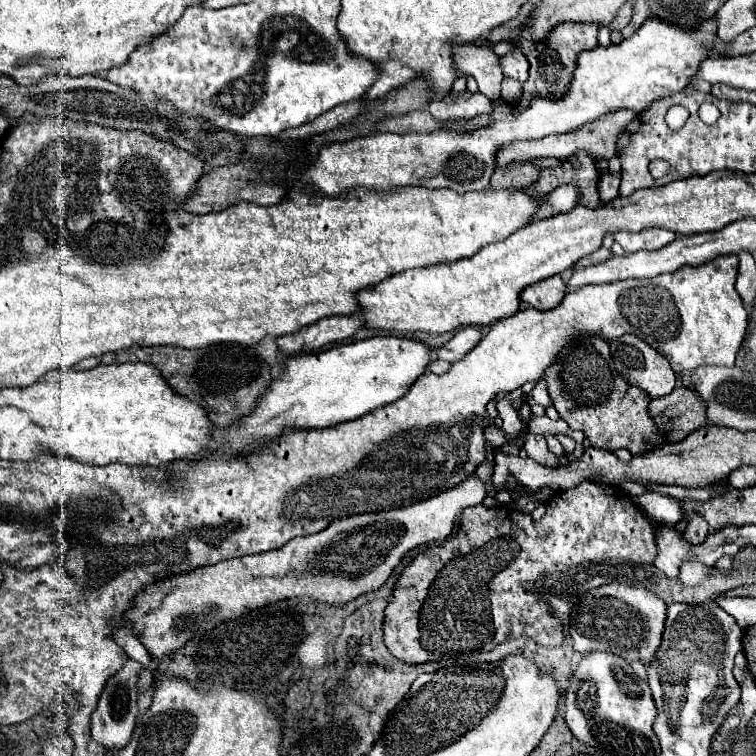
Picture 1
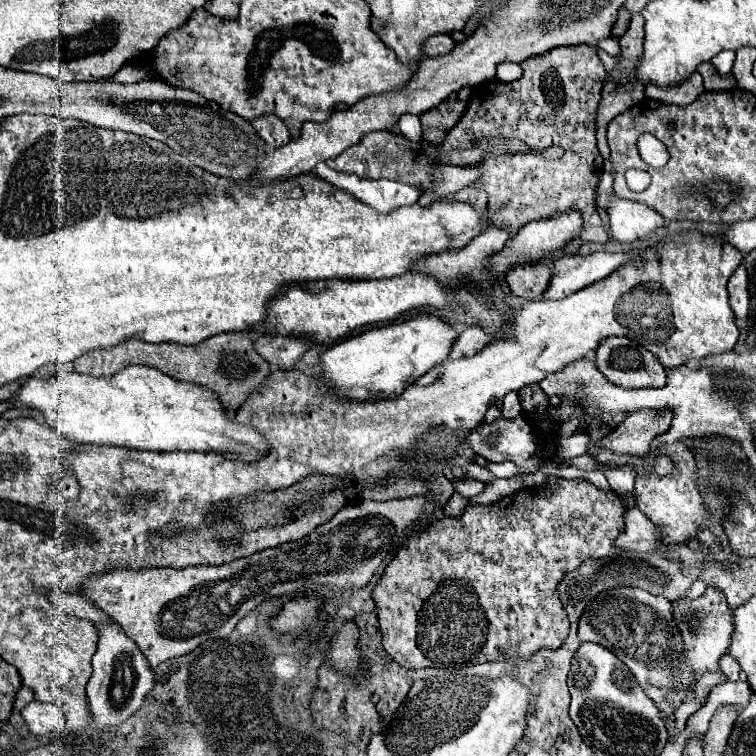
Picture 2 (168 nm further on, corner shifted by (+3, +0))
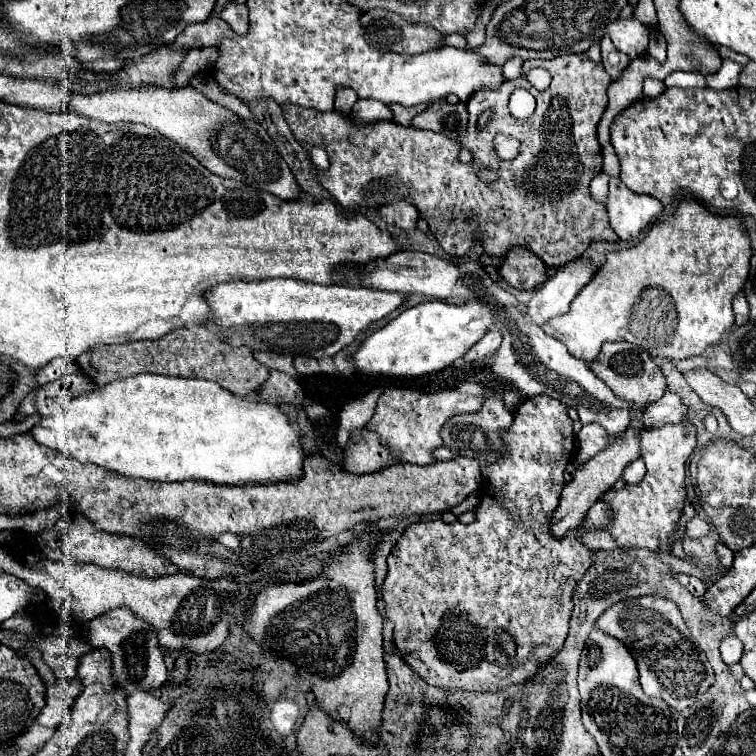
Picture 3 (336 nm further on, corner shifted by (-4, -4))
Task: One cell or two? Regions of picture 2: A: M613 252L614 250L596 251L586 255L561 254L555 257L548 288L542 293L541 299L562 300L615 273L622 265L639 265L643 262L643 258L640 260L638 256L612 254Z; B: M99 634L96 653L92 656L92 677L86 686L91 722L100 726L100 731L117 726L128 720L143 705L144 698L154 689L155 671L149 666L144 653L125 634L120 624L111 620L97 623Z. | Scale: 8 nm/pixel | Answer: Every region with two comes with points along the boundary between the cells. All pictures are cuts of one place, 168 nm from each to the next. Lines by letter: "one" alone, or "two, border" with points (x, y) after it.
A: one
B: one

